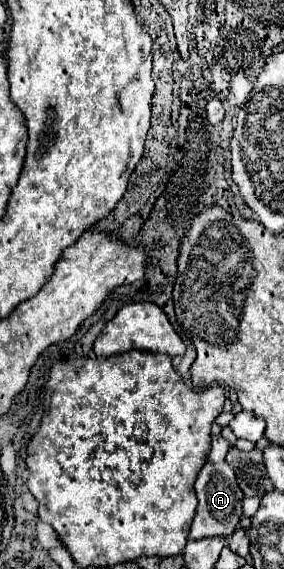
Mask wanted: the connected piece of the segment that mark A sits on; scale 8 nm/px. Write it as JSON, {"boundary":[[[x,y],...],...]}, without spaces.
{"boundary":[[[213,435],[207,463],[203,465],[203,469],[199,471],[199,477],[195,481],[195,493],[197,493],[199,505],[197,505],[197,513],[193,517],[193,523],[191,523],[189,539],[203,539],[203,537],[213,537],[213,535],[231,535],[235,531],[239,519],[241,519],[241,501],[245,495],[237,485],[237,477],[235,477],[233,469],[225,463],[225,455],[232,447],[241,451],[251,451],[255,448],[255,444],[238,439],[235,445],[231,446],[221,435]]]}

